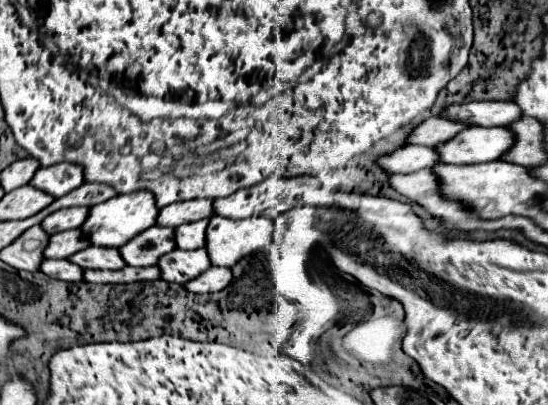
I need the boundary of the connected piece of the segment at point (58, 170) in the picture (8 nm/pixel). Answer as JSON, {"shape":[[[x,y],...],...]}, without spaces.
{"shape":[[[58,163],[52,167],[42,167],[30,181],[30,185],[50,193],[52,197],[62,197],[72,189],[80,187],[82,183],[84,183],[82,167],[74,163]]]}

